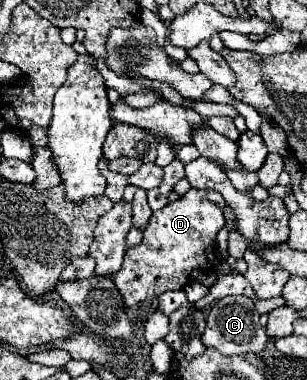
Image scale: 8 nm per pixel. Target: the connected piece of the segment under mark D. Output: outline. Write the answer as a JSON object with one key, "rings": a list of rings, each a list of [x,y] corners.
{"rings":[[[190,189],[178,201],[152,213],[142,243],[126,249],[122,269],[114,275],[114,285],[122,293],[124,303],[132,307],[164,291],[184,289],[192,281],[192,271],[202,271],[206,275],[216,273],[222,261],[216,249],[216,235],[224,223],[222,209],[208,201],[204,191],[198,189]]]}

